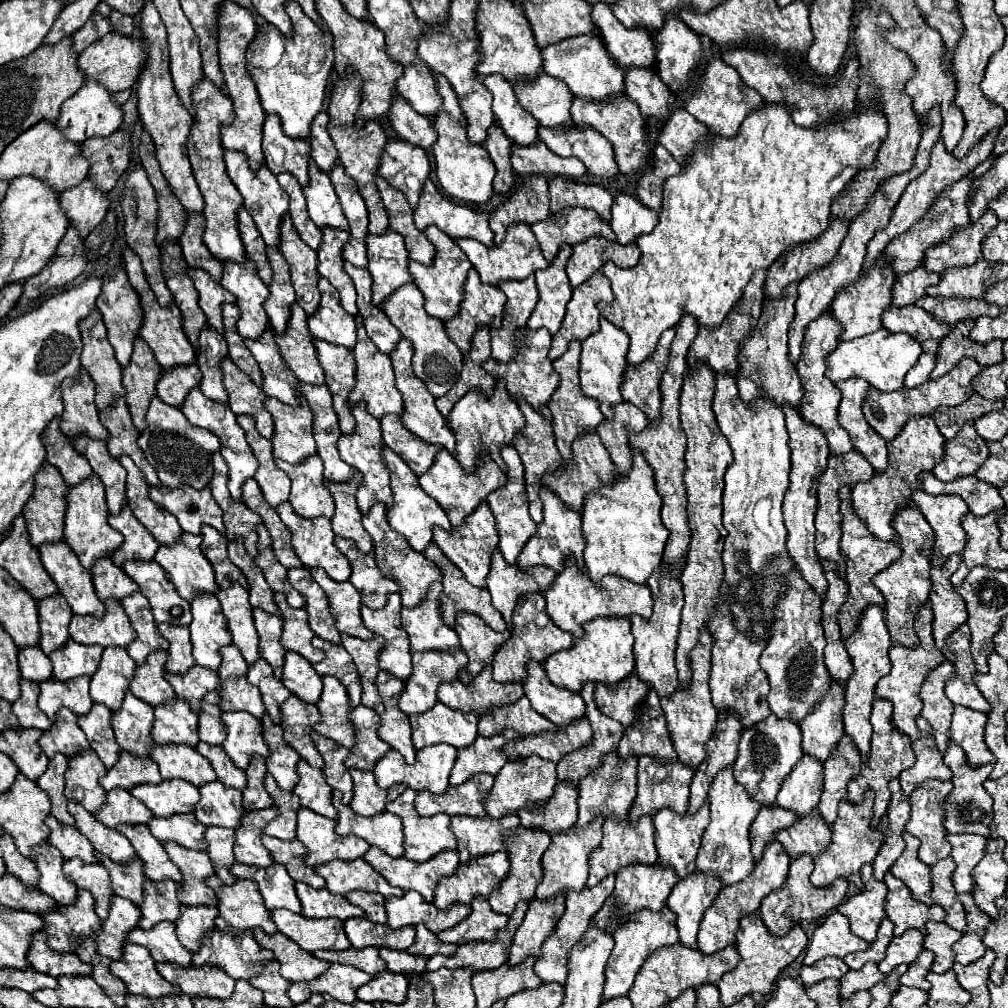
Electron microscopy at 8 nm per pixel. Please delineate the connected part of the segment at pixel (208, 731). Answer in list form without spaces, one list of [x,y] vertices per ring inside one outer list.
[[[213,693],[203,699],[203,709],[199,715],[199,739],[209,745],[223,745],[227,737],[227,727],[221,721],[221,707],[219,697]]]

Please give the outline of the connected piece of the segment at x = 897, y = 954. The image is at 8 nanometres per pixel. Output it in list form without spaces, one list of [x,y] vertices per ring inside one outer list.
[[[909,929],[901,937],[893,937],[893,941],[887,947],[887,957],[879,963],[881,973],[889,975],[901,963],[915,963],[919,953],[923,951],[923,939],[925,935],[919,929]]]

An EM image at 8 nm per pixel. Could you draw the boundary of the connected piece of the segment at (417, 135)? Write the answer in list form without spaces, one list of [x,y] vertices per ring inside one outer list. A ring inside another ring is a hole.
[[[395,97],[389,109],[389,121],[397,137],[405,143],[431,149],[431,145],[437,141],[437,131],[433,129],[431,119],[415,113],[415,109],[411,109],[403,97]]]

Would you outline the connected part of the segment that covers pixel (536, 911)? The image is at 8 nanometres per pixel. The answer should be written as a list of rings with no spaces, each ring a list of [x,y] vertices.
[[[559,897],[559,901],[551,901],[551,905],[543,905],[541,901],[531,901],[523,923],[513,935],[513,945],[507,965],[517,967],[529,957],[539,959],[541,947],[545,939],[553,935],[555,925],[559,923],[563,911],[565,911],[565,897]]]

